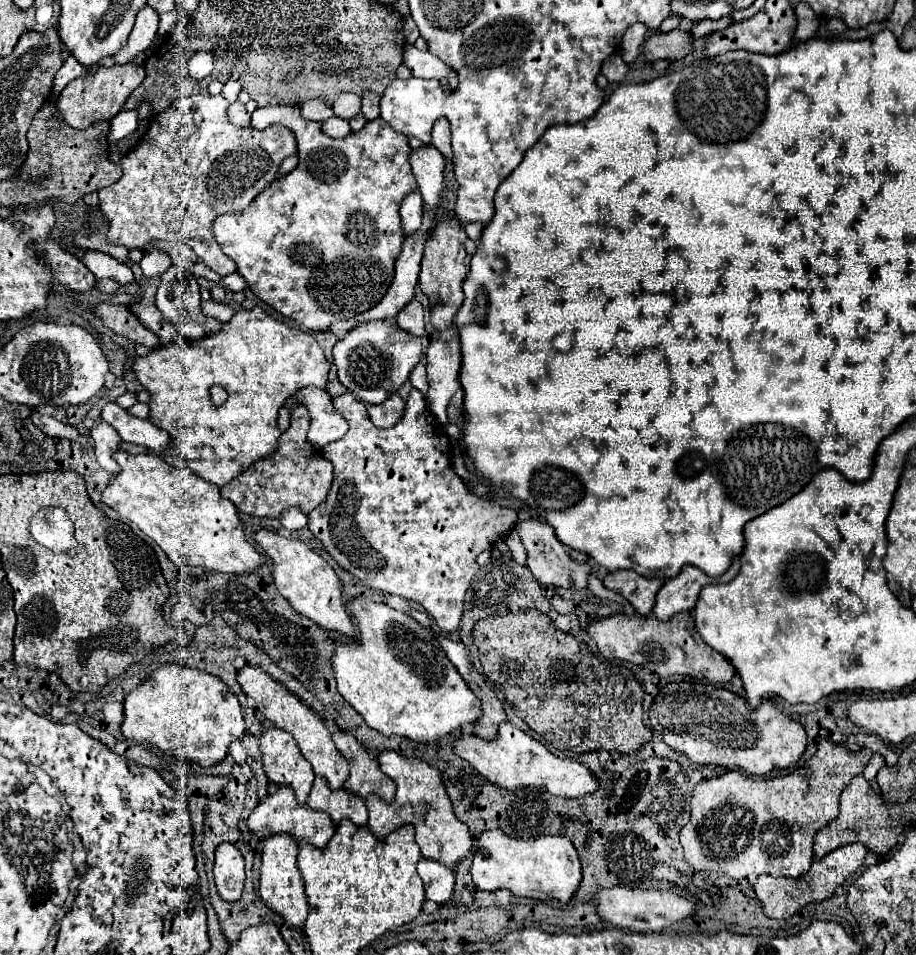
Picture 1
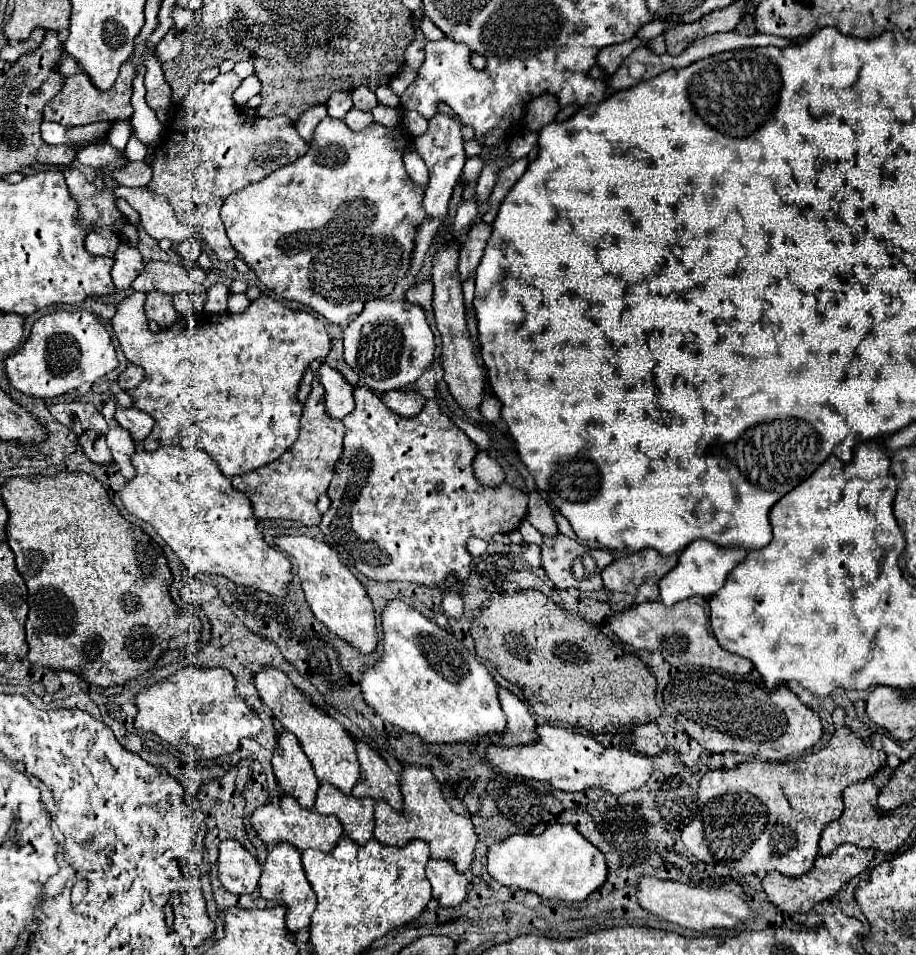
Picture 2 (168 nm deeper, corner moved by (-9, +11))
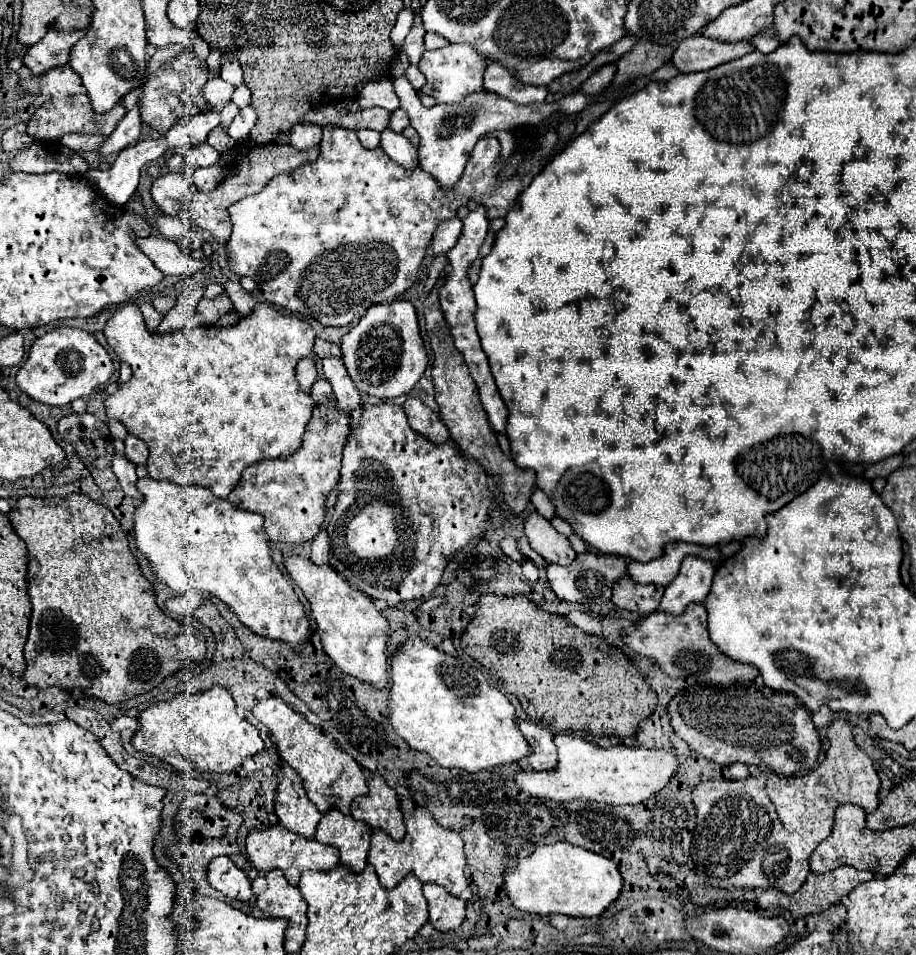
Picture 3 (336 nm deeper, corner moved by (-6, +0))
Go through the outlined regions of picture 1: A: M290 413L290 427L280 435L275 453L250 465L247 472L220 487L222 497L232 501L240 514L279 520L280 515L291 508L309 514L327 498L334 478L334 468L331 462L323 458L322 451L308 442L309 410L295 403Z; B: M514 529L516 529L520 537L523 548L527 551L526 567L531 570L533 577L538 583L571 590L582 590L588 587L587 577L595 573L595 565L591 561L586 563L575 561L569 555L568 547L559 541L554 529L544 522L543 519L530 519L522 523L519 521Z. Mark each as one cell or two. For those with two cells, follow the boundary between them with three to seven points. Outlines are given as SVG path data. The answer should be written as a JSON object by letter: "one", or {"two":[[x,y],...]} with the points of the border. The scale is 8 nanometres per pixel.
{"A":"one","B":"one"}

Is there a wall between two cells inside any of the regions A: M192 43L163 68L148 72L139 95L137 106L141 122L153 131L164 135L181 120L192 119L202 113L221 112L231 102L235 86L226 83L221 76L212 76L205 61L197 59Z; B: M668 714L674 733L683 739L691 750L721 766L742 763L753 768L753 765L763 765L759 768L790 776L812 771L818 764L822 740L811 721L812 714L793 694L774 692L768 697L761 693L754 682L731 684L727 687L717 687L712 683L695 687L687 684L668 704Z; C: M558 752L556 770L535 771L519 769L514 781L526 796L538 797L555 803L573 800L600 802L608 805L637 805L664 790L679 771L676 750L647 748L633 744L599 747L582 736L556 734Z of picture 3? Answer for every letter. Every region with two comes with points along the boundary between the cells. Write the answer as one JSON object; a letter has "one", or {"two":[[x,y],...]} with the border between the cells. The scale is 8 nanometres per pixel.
{"A":{"two":[[211,75],[202,90],[204,99],[211,110]]},"B":"one","C":"one"}

